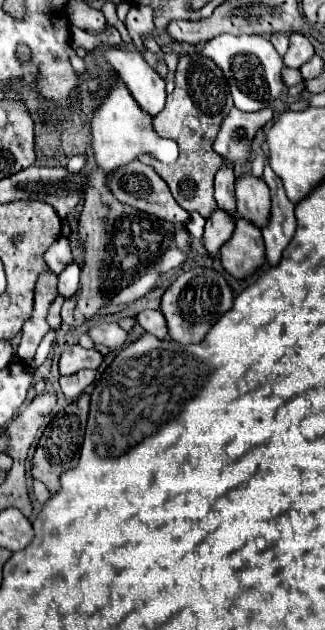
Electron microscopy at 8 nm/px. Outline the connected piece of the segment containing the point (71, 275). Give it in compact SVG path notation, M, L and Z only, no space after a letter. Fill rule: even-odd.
M73 260L65 266L65 270L59 274L59 294L63 294L65 298L69 298L71 294L75 294L77 286L79 286L79 274L81 274L81 266Z

